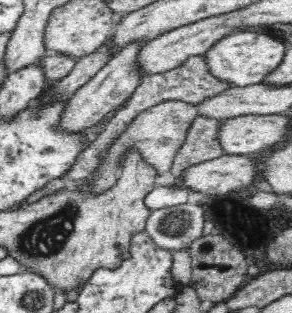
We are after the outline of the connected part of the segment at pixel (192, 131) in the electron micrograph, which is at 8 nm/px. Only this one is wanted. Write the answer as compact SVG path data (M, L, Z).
M199 115L191 125L184 144L178 149L171 173L177 180L191 166L226 155L219 141L220 130L228 119L216 119Z

